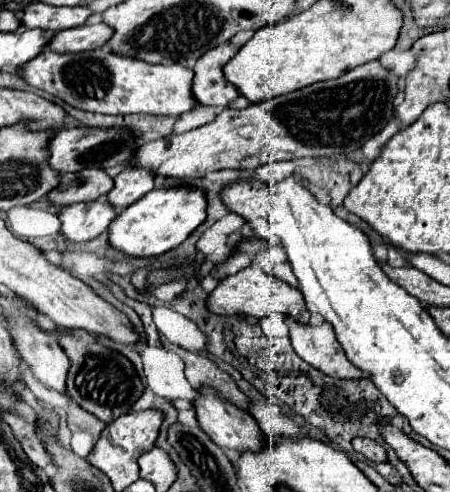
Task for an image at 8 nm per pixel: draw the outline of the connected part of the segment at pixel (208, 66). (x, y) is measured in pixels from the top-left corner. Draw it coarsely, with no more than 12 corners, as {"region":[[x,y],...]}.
{"region":[[222,44],[194,66],[192,96],[200,106],[228,106],[238,90],[222,66],[236,46]]}

